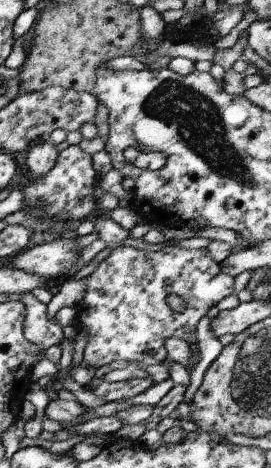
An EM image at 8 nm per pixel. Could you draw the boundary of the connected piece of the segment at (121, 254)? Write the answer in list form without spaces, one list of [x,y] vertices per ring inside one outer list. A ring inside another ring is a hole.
[[[167,244],[157,252],[135,250],[131,246],[115,246],[109,252],[109,256],[99,262],[89,276],[82,279],[85,288],[83,288],[83,298],[75,308],[77,323],[75,331],[86,332],[87,341],[81,362],[96,371],[103,369],[112,360],[139,362],[146,366],[161,364],[167,356],[163,340],[175,336],[186,343],[189,342],[189,336],[195,334],[197,322],[211,307],[215,307],[221,299],[234,291],[233,277],[219,270],[219,264],[211,260],[207,250],[189,250]],[[170,294],[177,295],[184,303],[184,310],[181,313],[172,311],[166,304],[165,298]]]

